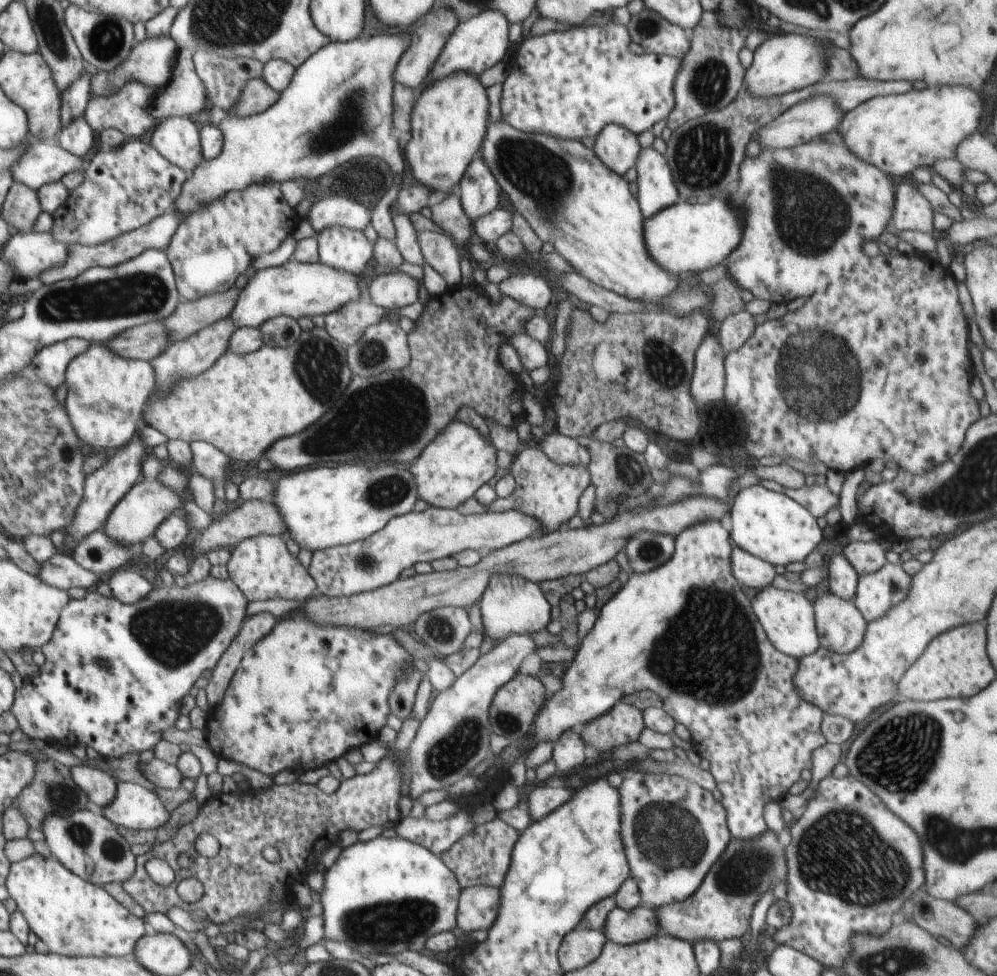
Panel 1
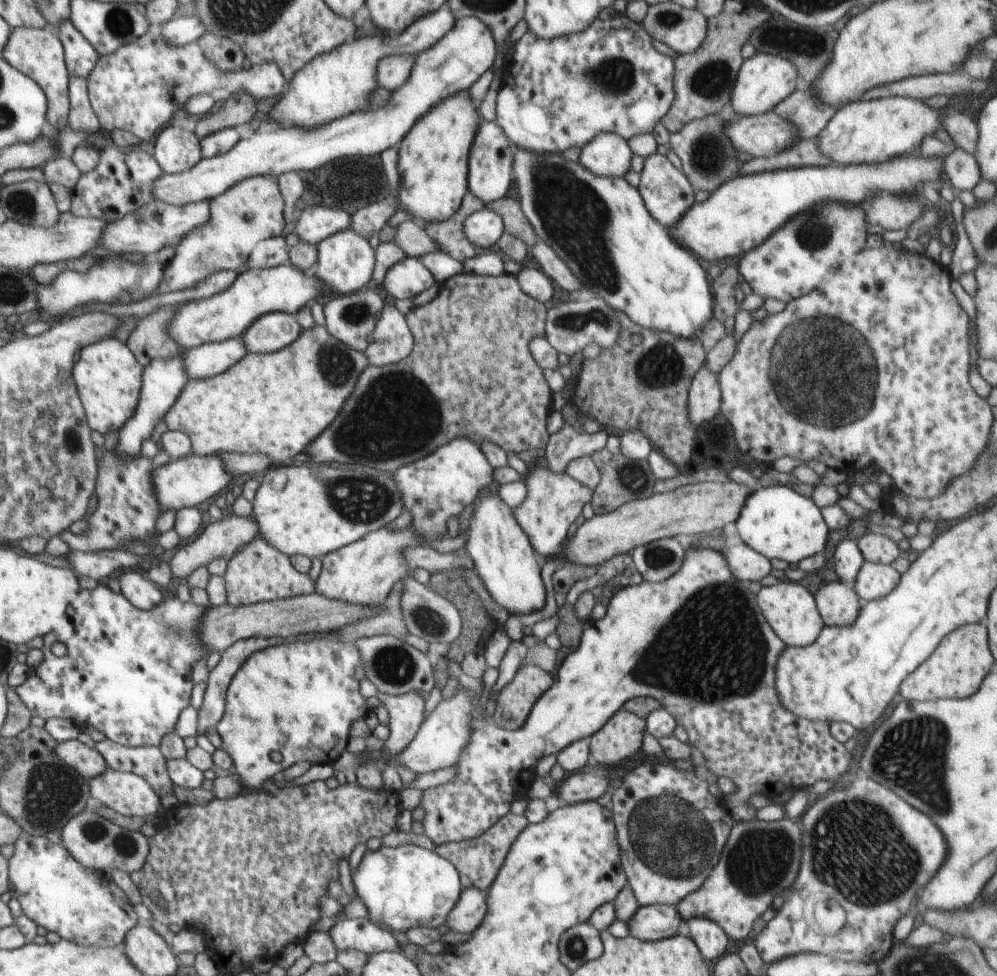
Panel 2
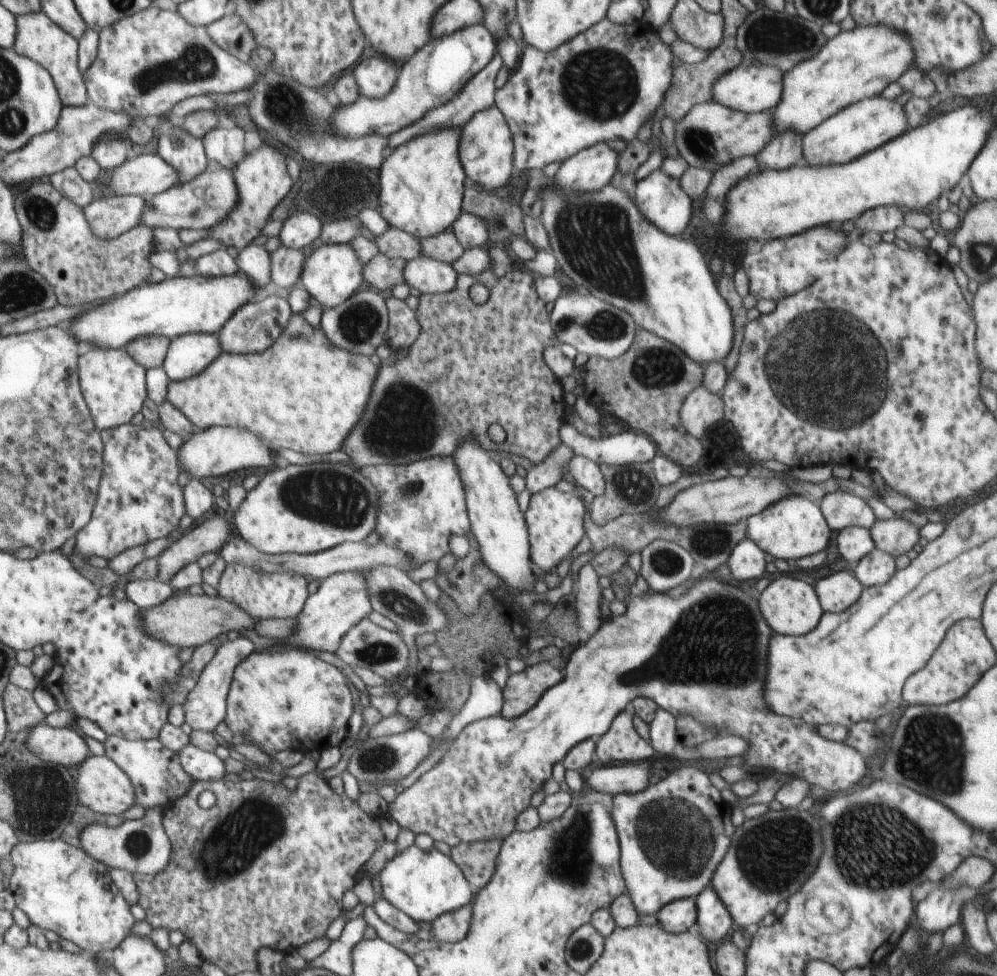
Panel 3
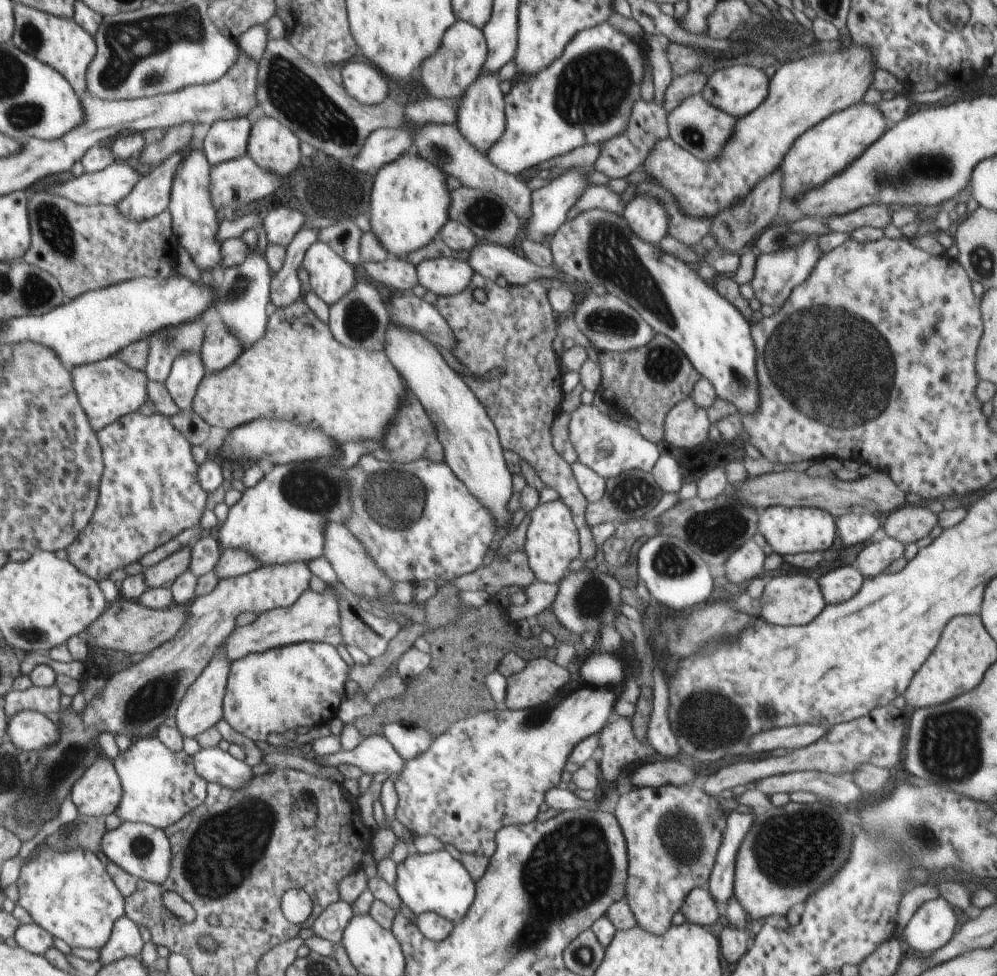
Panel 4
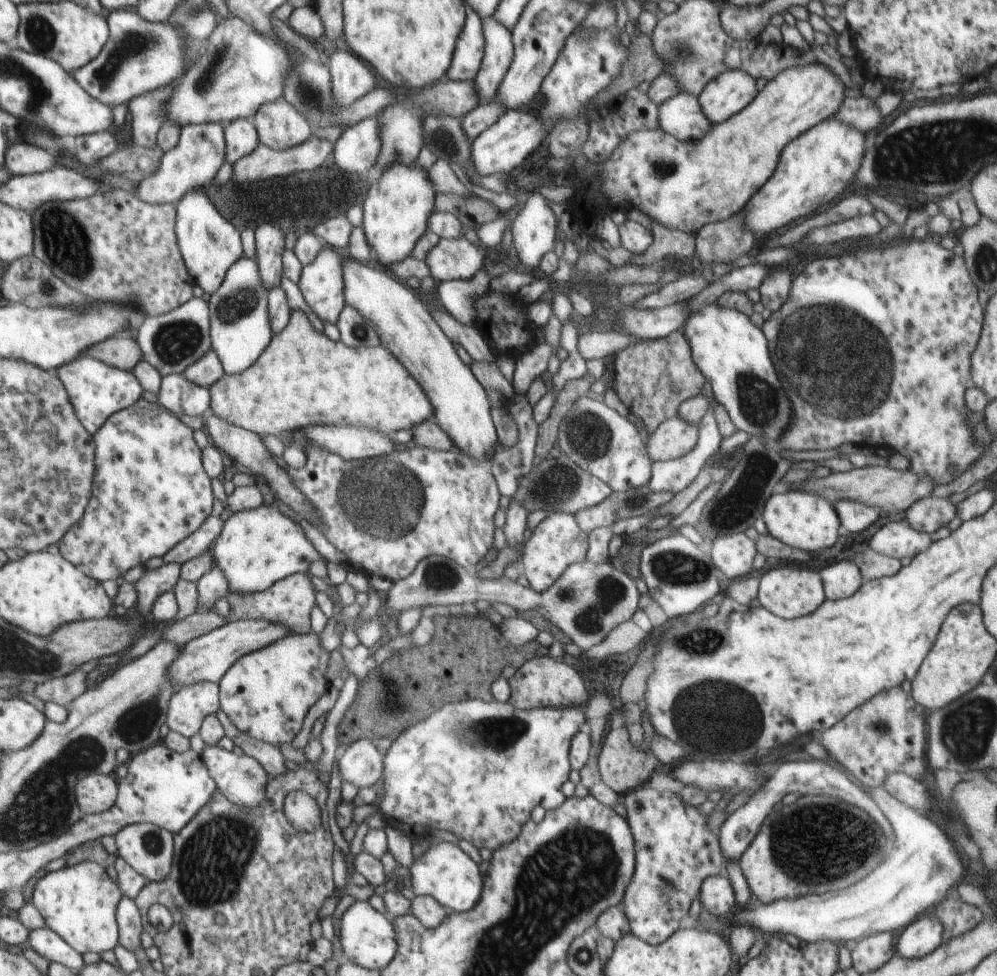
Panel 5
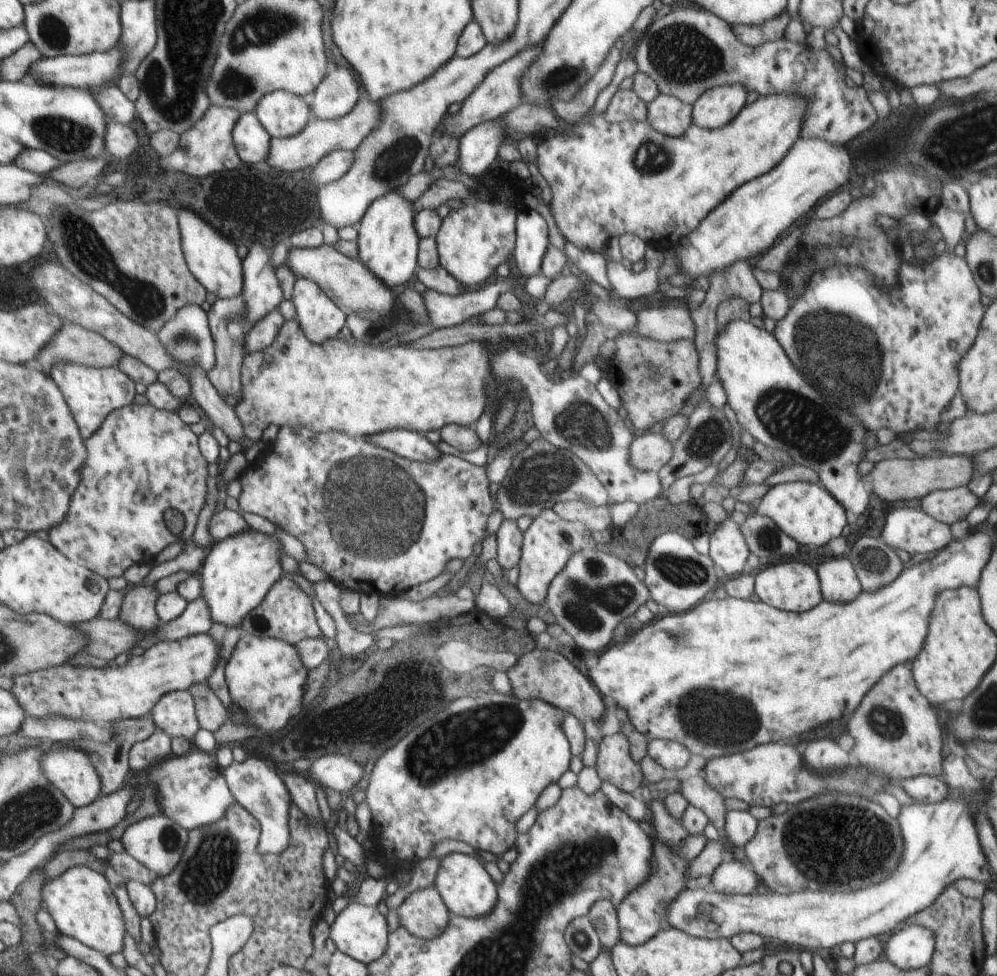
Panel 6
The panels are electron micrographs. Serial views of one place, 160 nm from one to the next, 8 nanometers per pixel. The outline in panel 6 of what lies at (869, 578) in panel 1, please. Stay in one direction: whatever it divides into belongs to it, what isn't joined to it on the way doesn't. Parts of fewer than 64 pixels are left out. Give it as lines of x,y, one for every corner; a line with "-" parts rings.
902,506
888,513
880,538
893,549
914,554
930,554
951,540
950,526
934,520
921,508

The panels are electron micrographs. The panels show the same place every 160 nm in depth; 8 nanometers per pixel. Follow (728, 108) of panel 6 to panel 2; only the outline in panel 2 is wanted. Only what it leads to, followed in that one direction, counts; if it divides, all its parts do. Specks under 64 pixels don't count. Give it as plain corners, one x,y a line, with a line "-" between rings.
756,53
749,59
743,59
736,82
734,83
731,96
731,105
736,114
742,115
763,115
769,111
776,110
778,103
781,103
787,96
790,96
796,88
796,78
799,72
797,66
790,60
786,60
778,55
766,53

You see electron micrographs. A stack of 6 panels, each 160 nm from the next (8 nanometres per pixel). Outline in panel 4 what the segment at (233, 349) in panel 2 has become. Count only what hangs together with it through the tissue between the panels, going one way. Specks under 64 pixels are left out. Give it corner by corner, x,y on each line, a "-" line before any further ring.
184,351
173,360
164,384
183,412
191,410
191,402
205,373
205,366
198,351

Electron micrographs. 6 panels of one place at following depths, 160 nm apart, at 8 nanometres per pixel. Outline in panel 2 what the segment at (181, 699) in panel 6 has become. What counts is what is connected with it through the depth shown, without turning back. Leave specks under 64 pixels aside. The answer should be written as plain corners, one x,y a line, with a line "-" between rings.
248,637
237,640
222,654
218,664
209,672
203,703
198,713
198,734
216,728
225,714
225,700
232,677
242,663
255,652
279,645
286,641
282,637

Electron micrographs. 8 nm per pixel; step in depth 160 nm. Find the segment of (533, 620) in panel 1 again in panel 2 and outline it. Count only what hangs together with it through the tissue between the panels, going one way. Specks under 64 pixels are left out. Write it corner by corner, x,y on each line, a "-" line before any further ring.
483,489
475,499
476,508
472,515
470,536
465,546
467,553
471,556
471,567
476,567
476,572
482,579
492,600
496,604
500,604
510,615
540,612
546,606
546,589
540,573
541,558
536,554
522,527
516,522
513,510
499,497
499,493
496,496
492,496
490,493
480,496
483,491
485,490

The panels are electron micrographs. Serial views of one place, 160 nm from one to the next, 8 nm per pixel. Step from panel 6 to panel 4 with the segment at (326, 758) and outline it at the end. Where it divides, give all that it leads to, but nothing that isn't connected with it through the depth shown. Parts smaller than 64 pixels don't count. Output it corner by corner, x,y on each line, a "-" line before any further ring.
382,734
364,738
354,752
344,752
332,764
338,768
342,764
356,766
364,774
372,774
375,779
383,780
388,776
399,776
403,771
405,760

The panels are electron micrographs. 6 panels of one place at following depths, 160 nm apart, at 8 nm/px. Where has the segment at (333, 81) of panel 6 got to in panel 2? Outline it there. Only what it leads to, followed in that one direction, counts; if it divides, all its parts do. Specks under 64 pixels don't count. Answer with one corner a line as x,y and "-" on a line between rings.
418,53
392,55
379,60
377,66
379,86
393,92
403,85
412,72
417,56

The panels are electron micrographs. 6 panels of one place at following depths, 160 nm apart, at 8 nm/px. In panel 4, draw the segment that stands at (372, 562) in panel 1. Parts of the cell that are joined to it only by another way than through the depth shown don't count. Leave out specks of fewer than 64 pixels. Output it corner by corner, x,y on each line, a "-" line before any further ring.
327,586
322,593
309,588
293,605
262,613
253,623
236,627
218,649
222,649
232,662
250,653
296,643
326,643
334,648
343,644
339,600
332,587

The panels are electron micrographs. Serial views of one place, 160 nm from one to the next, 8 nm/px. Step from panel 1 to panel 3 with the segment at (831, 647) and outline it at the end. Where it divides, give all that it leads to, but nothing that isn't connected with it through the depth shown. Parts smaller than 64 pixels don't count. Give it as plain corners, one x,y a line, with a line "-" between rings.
852,570
839,571
822,578
815,586
823,612
844,612
858,598
863,586
858,582

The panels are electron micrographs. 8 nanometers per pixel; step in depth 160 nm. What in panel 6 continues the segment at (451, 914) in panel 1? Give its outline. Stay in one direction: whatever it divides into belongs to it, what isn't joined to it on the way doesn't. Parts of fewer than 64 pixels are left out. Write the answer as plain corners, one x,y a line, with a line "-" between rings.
460,852
450,853
439,862
432,886
438,889
450,913
456,913
460,917
478,918
493,909
497,901
497,888
482,862

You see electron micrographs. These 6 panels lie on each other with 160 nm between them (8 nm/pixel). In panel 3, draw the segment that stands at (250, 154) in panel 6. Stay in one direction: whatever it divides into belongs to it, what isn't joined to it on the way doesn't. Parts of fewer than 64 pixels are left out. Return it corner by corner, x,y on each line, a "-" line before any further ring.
216,127
204,138
203,147
208,161
214,161
227,169
233,169
244,158
244,129

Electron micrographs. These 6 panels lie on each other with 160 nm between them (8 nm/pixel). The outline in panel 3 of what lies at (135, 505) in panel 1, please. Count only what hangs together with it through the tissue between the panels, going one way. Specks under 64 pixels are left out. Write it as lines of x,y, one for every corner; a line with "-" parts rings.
212,427
205,431
194,431
176,452
180,472
188,472
192,479
204,480
204,478
226,476
241,470
251,470
252,467
262,468
262,466
273,464
277,455
269,448
270,446
264,443
258,434
254,436
252,433
246,433
237,428

